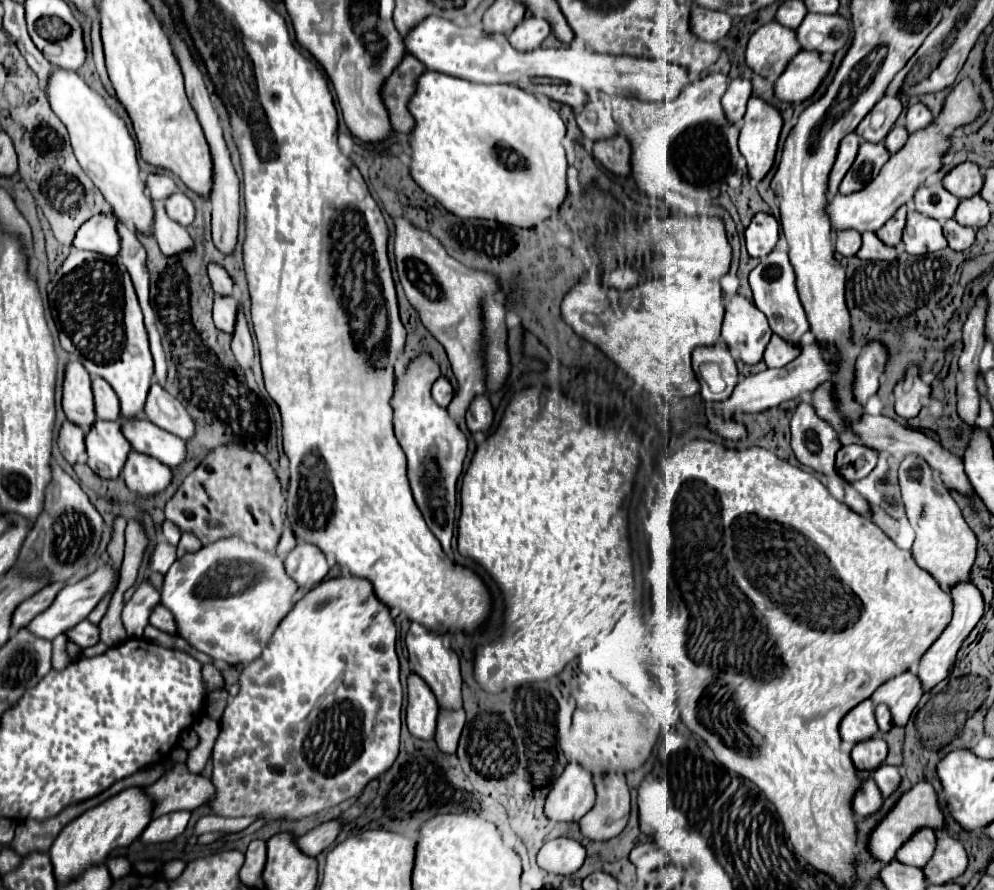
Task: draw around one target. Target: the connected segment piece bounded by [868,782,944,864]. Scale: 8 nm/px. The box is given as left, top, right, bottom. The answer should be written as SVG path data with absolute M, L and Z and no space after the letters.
M928 782L914 784L908 792L904 792L898 798L898 802L892 806L892 810L870 832L870 836L868 836L868 852L880 864L888 864L894 858L896 850L922 826L928 826L928 828L934 828L934 830L940 830L944 826L944 818L942 818L942 812L938 808L938 802L936 802L936 792L932 790L932 786Z

